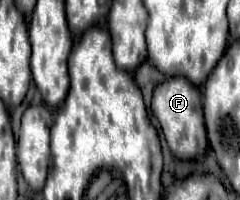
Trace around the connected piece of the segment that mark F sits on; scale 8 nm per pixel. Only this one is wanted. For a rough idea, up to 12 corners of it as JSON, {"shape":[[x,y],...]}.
{"shape":[[173,77],[153,89],[151,111],[171,153],[207,149],[197,85]]}

